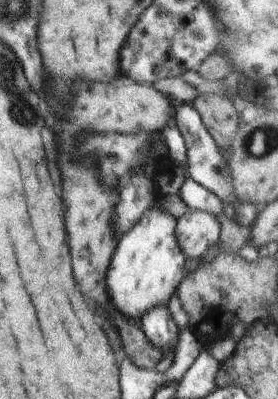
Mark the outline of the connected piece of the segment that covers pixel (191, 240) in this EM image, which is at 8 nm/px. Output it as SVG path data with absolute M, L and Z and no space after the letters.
M190 211L177 219L176 240L187 258L202 259L217 244L221 232L218 218L212 213Z

